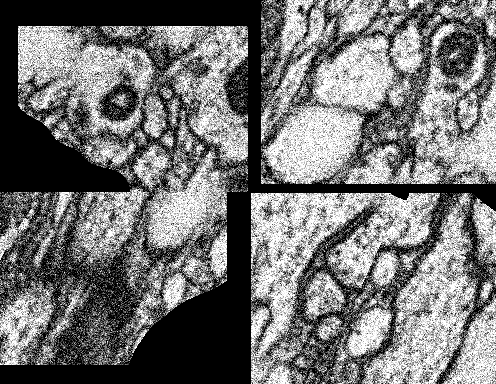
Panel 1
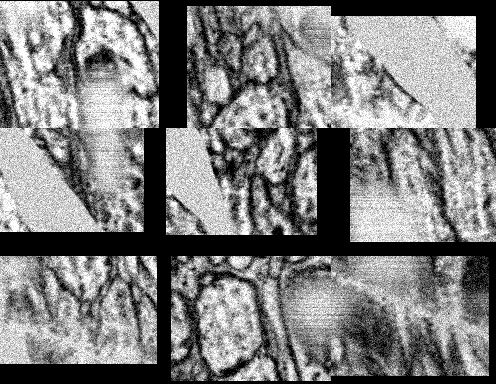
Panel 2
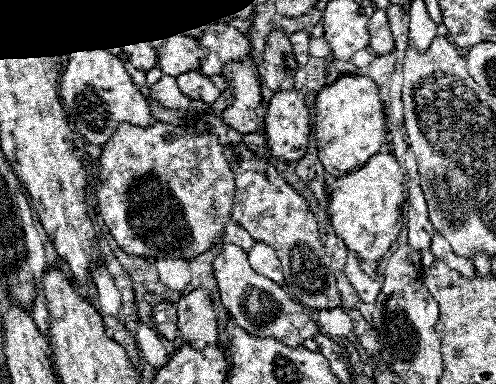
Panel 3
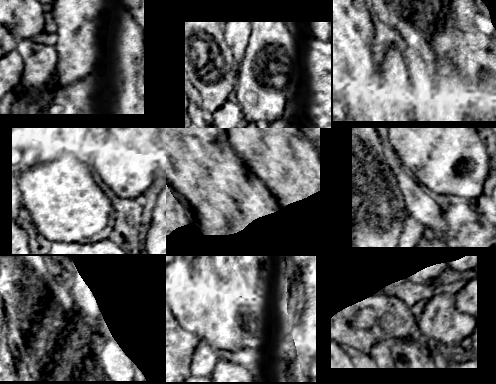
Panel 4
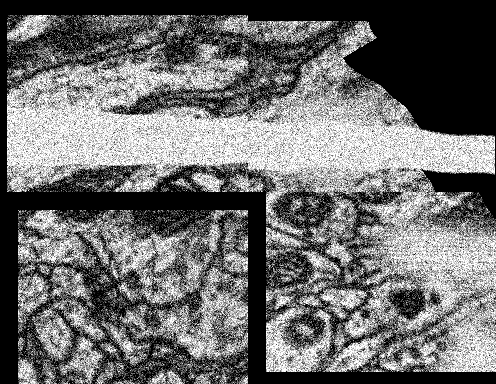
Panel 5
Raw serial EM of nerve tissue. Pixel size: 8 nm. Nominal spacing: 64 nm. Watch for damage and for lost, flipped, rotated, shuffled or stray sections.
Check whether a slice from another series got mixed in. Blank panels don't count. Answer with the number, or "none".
none

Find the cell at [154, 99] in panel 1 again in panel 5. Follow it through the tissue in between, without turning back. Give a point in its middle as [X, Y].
[80, 317]

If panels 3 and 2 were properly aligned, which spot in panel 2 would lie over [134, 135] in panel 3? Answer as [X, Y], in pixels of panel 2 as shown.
[141, 111]

